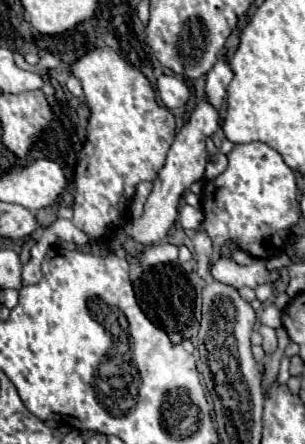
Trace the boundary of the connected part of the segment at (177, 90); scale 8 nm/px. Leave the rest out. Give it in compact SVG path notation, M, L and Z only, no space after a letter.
M161 75L157 79L157 91L167 109L185 107L189 99L189 87L181 79L171 77L171 75Z

